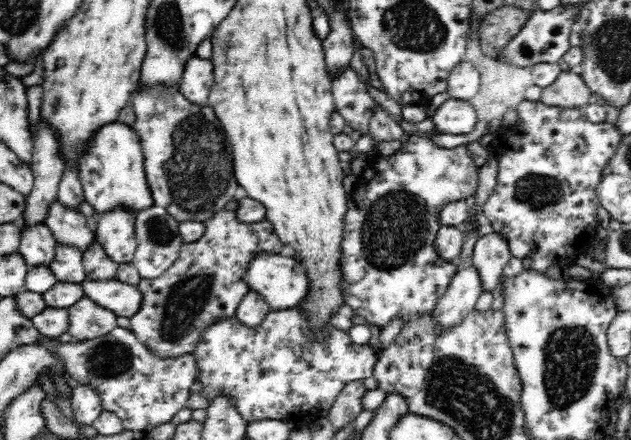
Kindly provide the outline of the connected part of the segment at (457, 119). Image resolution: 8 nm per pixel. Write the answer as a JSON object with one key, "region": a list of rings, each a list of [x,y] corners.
{"region":[[[448,99],[430,115],[433,129],[441,134],[466,135],[475,130],[477,114],[469,101]]]}

